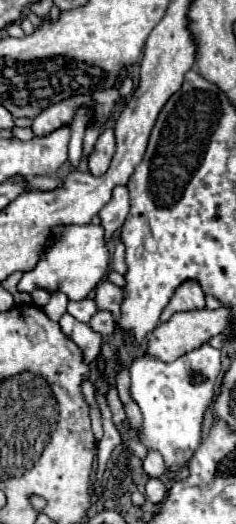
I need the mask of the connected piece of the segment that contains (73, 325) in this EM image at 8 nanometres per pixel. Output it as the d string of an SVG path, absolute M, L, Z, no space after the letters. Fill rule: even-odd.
M64 313L60 319L60 327L62 333L66 333L66 337L70 337L82 349L82 357L86 363L92 363L100 355L102 335L92 331L88 323L80 323L72 315Z

